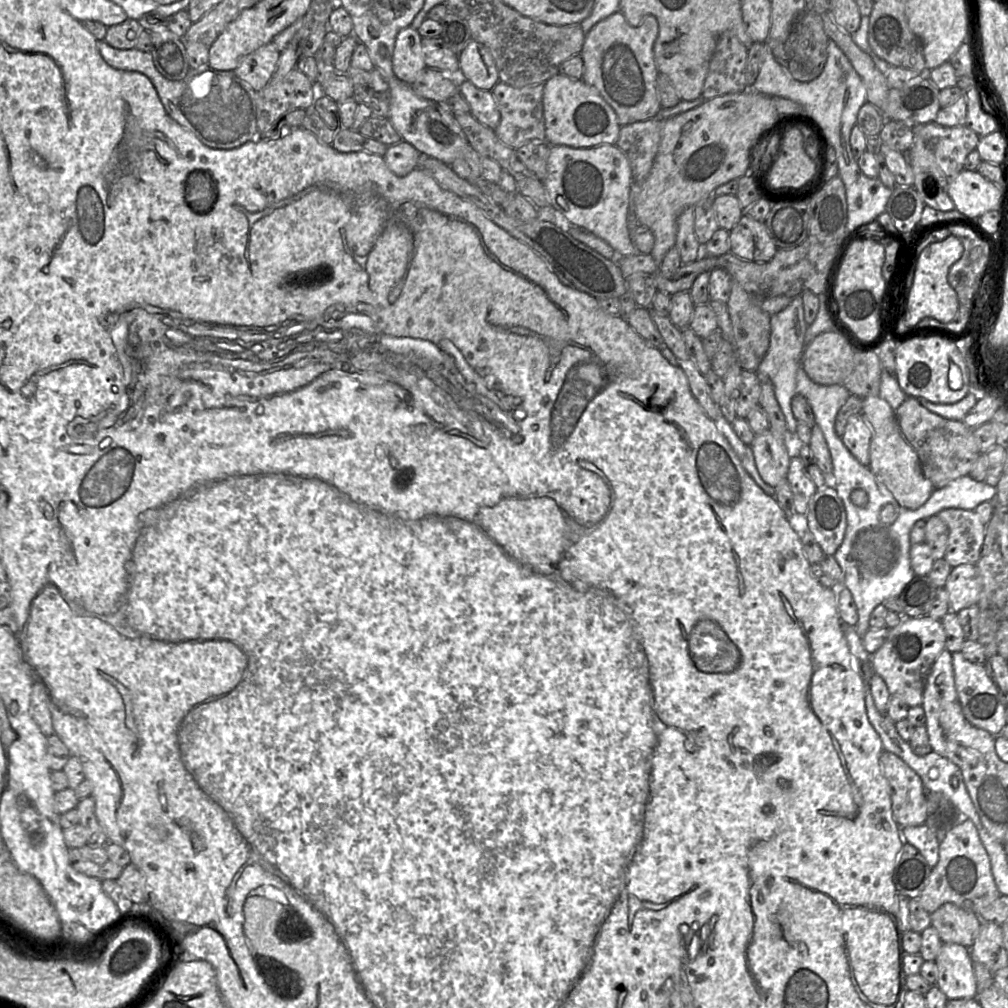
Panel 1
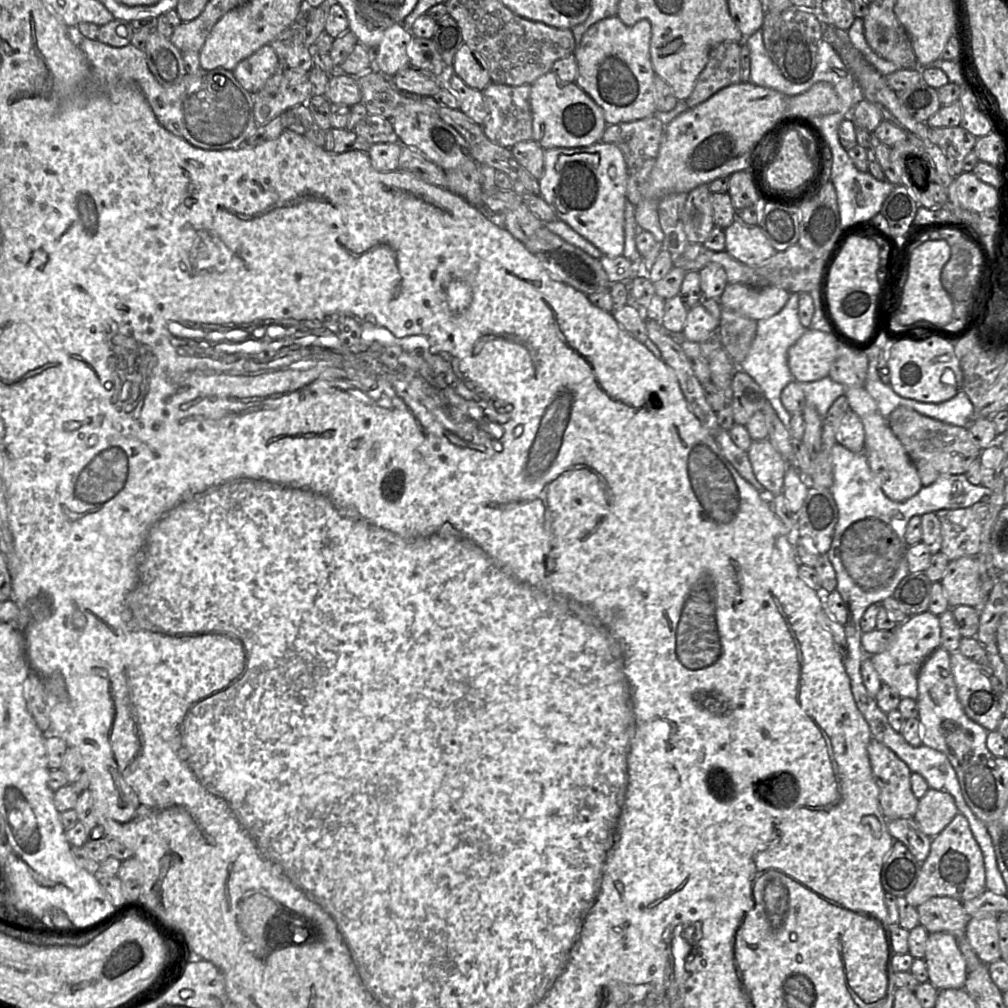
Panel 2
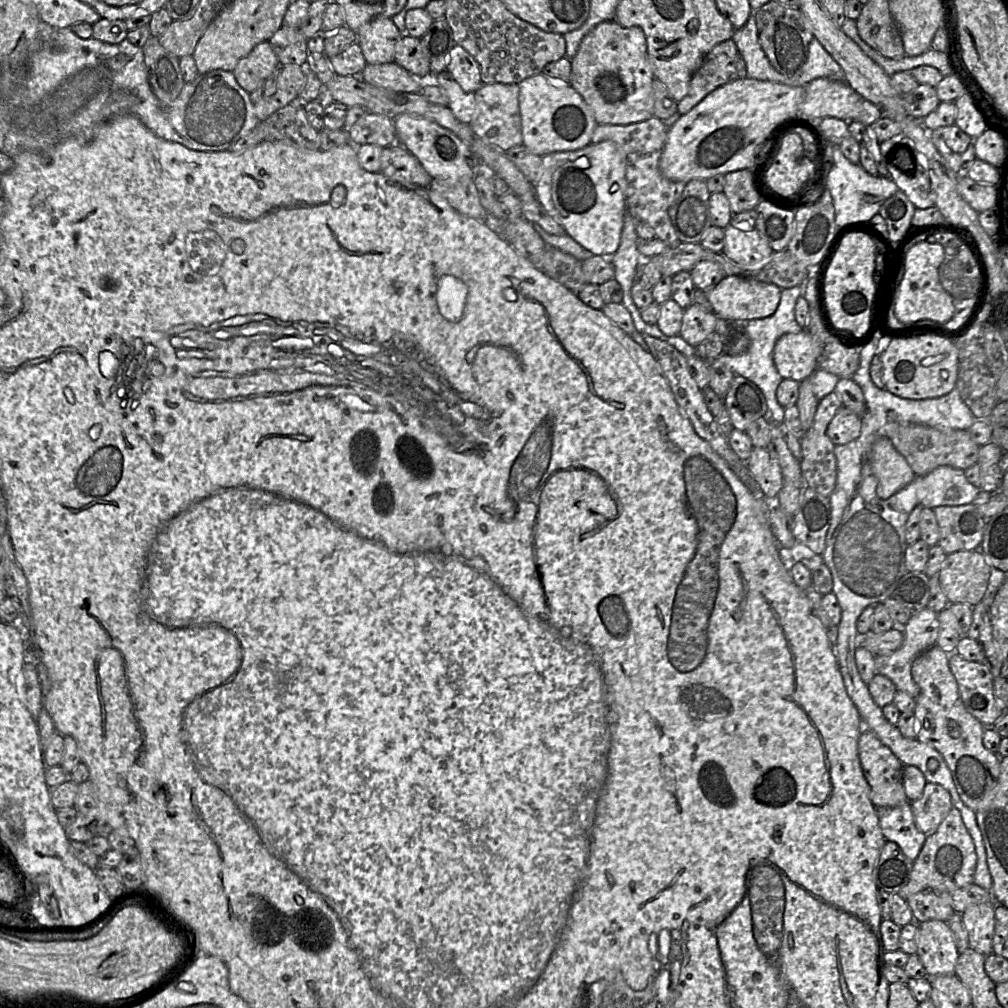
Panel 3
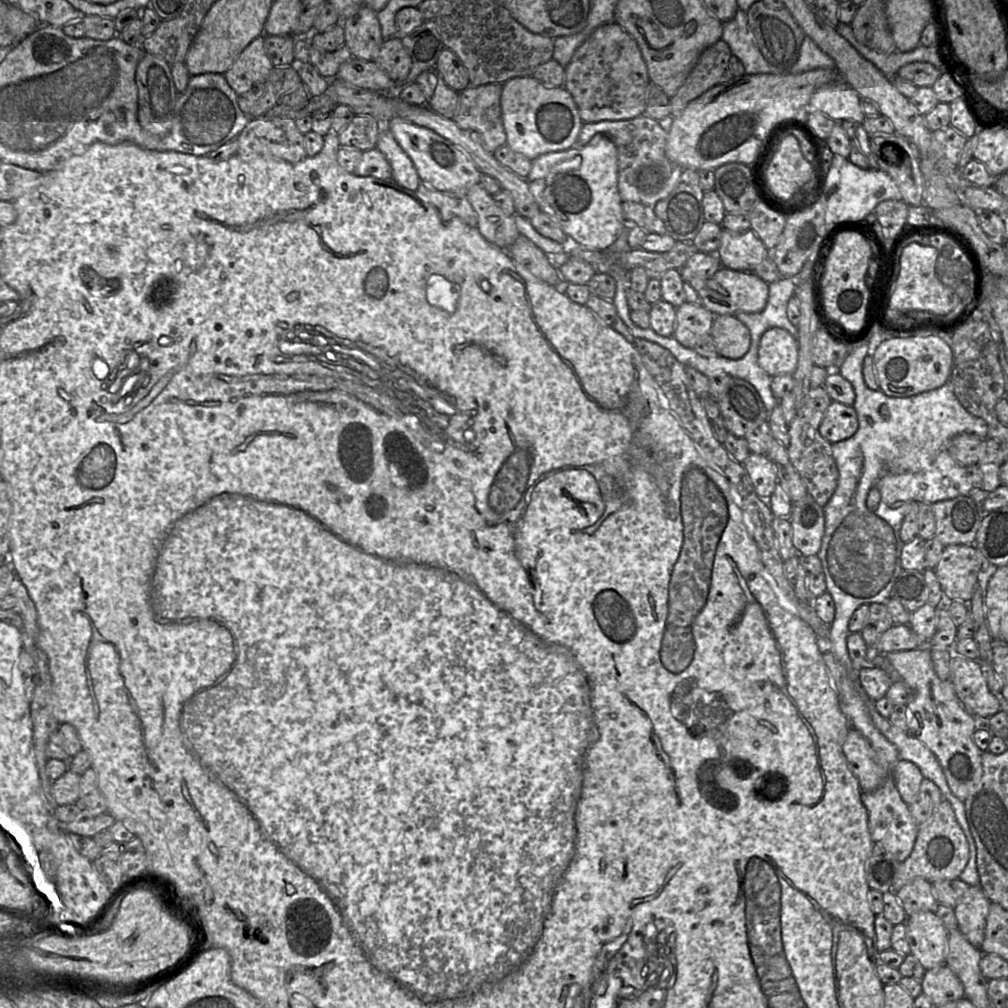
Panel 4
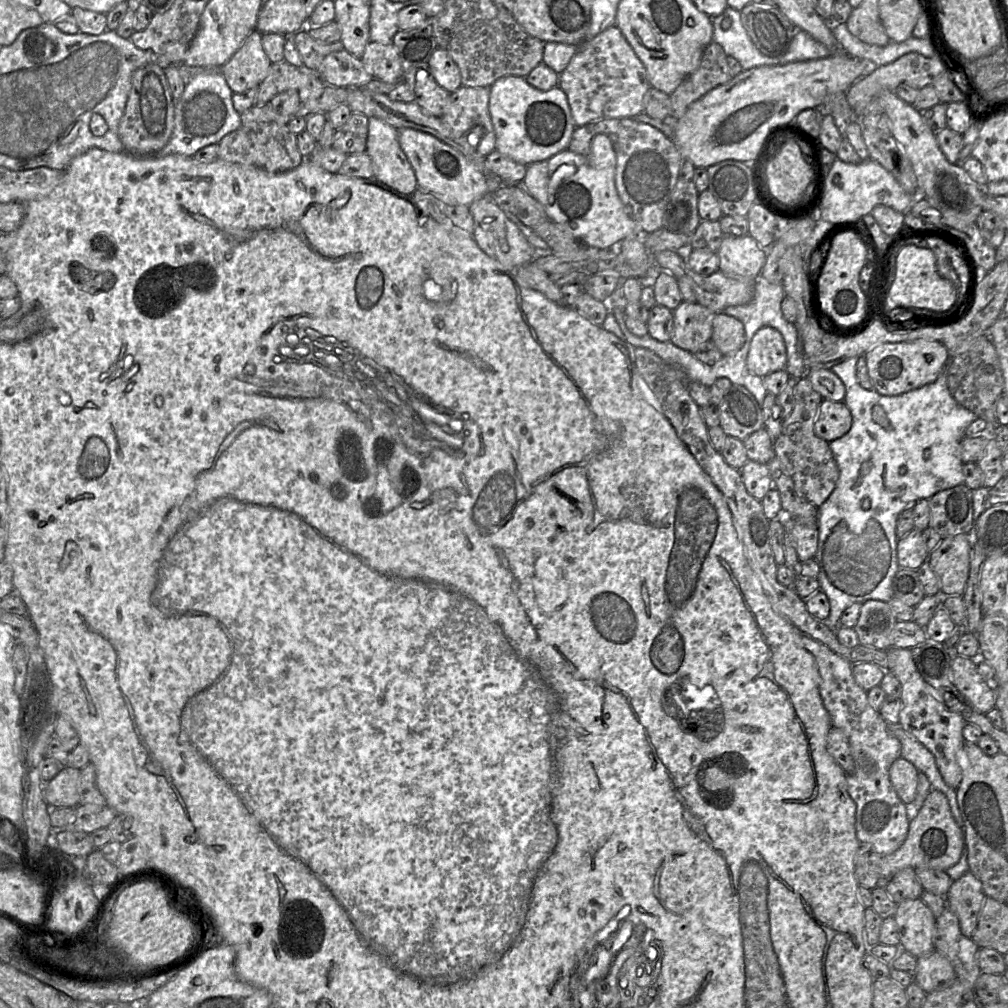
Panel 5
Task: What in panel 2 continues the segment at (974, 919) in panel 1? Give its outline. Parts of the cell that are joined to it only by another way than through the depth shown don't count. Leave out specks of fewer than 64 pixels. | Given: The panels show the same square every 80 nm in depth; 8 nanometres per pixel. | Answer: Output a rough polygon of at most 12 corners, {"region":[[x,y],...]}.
{"region":[[932,897],[916,909],[929,933],[966,935],[971,917],[958,900]]}

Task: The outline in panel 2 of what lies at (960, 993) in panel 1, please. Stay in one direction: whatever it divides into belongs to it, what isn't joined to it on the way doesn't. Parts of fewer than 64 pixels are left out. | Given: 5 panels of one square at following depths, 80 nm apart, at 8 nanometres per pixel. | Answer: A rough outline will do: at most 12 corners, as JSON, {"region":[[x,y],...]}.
{"region":[[929,933],[924,960],[938,990],[964,988],[967,962],[955,935]]}

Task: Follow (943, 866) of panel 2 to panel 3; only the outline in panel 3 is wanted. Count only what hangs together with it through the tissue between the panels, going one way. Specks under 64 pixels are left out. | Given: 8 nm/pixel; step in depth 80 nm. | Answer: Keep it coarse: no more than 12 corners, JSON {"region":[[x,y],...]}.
{"region":[[953,807],[913,861],[906,900],[973,883],[977,854]]}

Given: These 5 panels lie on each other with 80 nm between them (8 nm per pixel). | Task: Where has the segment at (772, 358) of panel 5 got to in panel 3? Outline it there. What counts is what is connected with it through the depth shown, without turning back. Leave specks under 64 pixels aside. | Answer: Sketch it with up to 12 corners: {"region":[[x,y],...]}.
{"region":[[805,330],[776,342],[773,361],[798,382],[818,369],[823,343]]}

